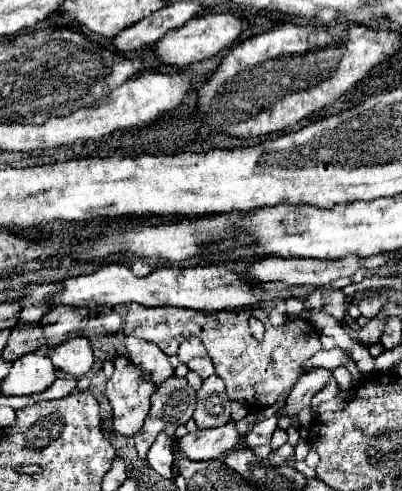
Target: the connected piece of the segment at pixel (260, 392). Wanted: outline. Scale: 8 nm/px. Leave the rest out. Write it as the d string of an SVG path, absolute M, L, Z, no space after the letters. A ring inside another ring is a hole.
M169 308L169 322L149 322L149 328L145 328L145 322L133 324L135 328L129 326L129 332L125 334L157 344L167 356L177 354L185 338L197 336L205 344L213 360L215 374L225 382L225 390L231 400L247 400L249 406L273 406L283 392L291 392L297 378L303 374L303 362L315 355L317 350L323 350L320 335L317 338L317 332L305 330L305 324L309 322L303 318L291 318L281 326L273 326L263 308L225 310L217 314ZM251 316L257 316L257 320L261 320L265 326L265 336L261 340L255 340L249 330Z

